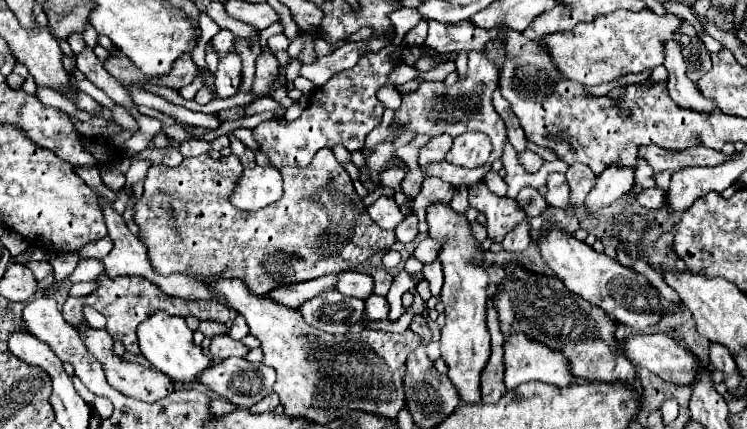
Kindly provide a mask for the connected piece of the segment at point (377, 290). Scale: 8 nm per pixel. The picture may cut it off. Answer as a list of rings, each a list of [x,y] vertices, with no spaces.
[[[370,268],[368,270],[368,274],[374,278],[374,294],[378,294],[378,296],[386,296],[388,294],[388,288],[390,288],[390,284],[392,284],[392,274],[388,274],[384,268]]]

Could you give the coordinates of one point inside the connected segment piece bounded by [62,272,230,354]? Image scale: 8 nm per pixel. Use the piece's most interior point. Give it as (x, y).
(126, 301)

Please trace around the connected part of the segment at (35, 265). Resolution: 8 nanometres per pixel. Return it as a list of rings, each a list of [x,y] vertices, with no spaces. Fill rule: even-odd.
[[[30,260],[26,262],[26,266],[36,274],[36,280],[42,280],[44,276],[48,276],[52,272],[52,266],[48,262],[36,262],[36,260]]]

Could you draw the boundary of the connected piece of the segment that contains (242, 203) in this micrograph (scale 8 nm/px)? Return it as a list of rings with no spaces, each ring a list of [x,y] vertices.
[[[256,166],[254,170],[244,170],[242,178],[230,194],[230,204],[238,210],[252,212],[260,210],[282,196],[282,174],[276,168]]]

